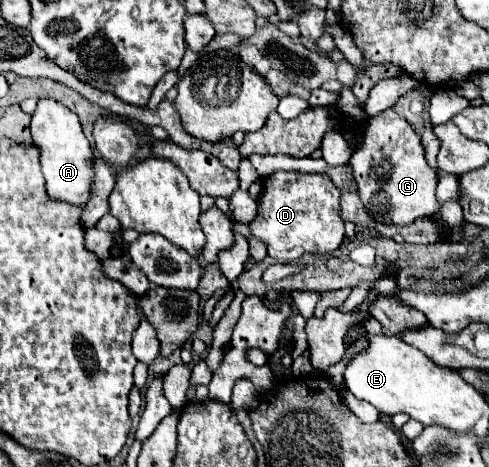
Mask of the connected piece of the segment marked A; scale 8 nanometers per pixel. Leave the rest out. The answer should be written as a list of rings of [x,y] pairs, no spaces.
[[[40,99],[32,115],[32,141],[40,151],[40,165],[46,179],[48,197],[54,201],[66,201],[78,207],[84,207],[92,197],[92,179],[94,179],[94,155],[88,139],[82,133],[78,115],[72,113],[58,101]]]

